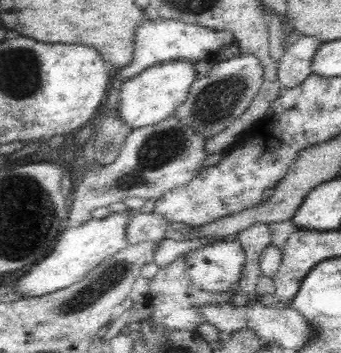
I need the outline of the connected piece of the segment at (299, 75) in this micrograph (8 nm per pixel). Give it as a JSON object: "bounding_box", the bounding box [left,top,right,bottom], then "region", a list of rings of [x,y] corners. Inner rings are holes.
{"bounding_box":[277,35,321,88],"region":[[[299,35],[290,39],[277,62],[277,76],[282,88],[295,88],[313,74],[311,62],[319,44],[321,41],[312,36]]]}

